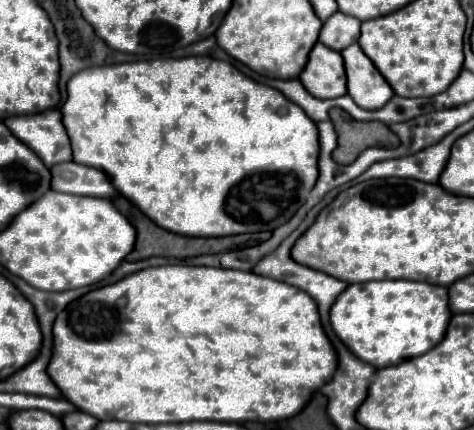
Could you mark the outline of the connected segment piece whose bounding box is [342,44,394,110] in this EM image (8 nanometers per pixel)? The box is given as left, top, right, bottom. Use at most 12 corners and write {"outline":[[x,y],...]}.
{"outline":[[358,44],[342,52],[348,96],[368,110],[382,108],[390,84]]}

